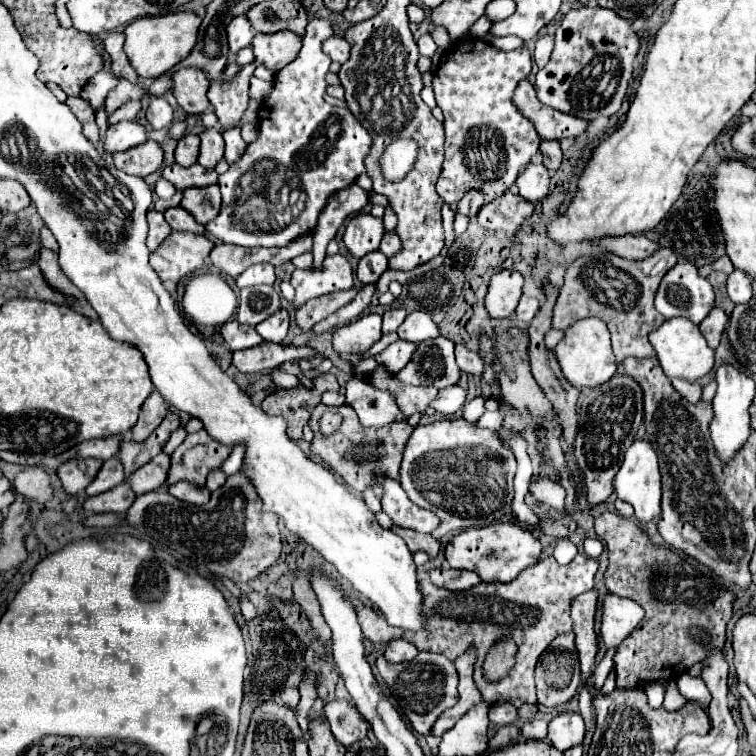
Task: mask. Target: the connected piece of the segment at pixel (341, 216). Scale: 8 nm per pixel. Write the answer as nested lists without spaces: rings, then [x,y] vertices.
[[[355,183],[329,197],[325,209],[319,215],[319,223],[317,223],[315,235],[313,235],[313,255],[315,255],[313,269],[321,267],[321,261],[327,255],[327,243],[335,237],[335,233],[343,225],[343,221],[349,215],[363,211],[363,207],[367,203],[369,203],[369,193]]]

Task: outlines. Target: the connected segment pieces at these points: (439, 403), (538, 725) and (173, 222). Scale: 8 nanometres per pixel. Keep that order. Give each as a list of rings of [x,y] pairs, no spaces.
[[[453,385],[453,387],[441,389],[439,395],[433,399],[431,407],[435,407],[435,411],[443,415],[453,415],[465,405],[465,399],[467,399],[467,391],[459,385]]]
[[[534,718],[521,727],[521,735],[525,739],[545,739],[547,737],[547,721]]]
[[[171,207],[165,211],[165,221],[171,225],[171,229],[175,231],[191,231],[191,233],[203,233],[205,227],[201,223],[195,221],[195,217],[185,211],[183,207]]]

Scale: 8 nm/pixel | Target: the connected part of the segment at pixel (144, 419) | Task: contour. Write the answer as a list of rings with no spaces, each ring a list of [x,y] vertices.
[[[151,393],[151,397],[143,403],[141,415],[139,415],[137,423],[133,425],[129,439],[139,441],[139,443],[145,441],[153,433],[153,429],[165,419],[165,415],[167,415],[167,407],[165,407],[163,397],[157,393]]]

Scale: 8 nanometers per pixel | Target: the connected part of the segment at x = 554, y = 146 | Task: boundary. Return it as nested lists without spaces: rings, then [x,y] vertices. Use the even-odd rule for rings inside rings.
[[[541,141],[539,151],[541,151],[541,155],[543,155],[543,165],[545,165],[551,173],[557,171],[559,165],[561,165],[561,157],[563,157],[559,143],[557,143],[557,141]]]

